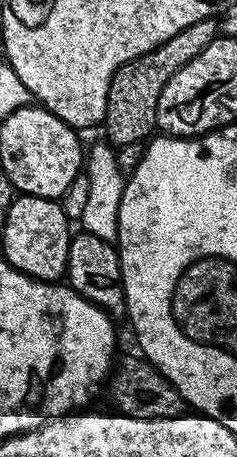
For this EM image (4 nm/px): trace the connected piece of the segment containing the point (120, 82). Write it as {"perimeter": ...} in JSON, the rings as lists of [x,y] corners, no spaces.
{"perimeter":[[[216,18],[195,21],[195,25],[180,28],[163,45],[135,57],[125,63],[115,72],[109,82],[107,105],[103,128],[109,136],[108,142],[114,148],[122,147],[128,143],[140,143],[148,140],[157,127],[157,110],[159,109],[159,93],[163,93],[163,85],[187,61],[191,61],[200,51],[207,49],[207,45],[219,38],[219,23]]]}

